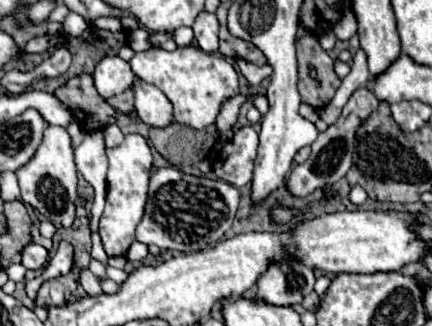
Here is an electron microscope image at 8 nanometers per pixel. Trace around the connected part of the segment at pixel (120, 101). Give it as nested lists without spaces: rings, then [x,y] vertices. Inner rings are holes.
[[[121,93],[121,95],[109,97],[107,103],[113,105],[115,109],[119,109],[119,111],[127,111],[127,109],[129,109],[129,103],[131,103],[131,107],[133,107],[133,95],[129,95],[129,93]]]

